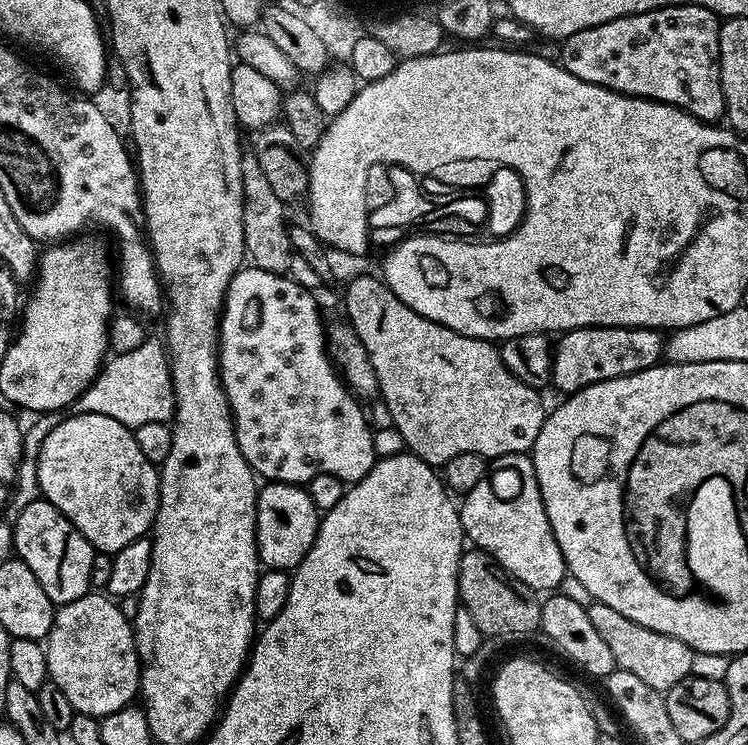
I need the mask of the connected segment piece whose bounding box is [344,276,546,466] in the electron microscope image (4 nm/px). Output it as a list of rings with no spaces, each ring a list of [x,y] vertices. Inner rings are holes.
[[[372,276],[354,277],[344,292],[344,308],[348,311],[347,323],[351,324],[352,329],[358,334],[358,338],[362,338],[362,346],[366,346],[366,354],[370,354],[370,362],[374,366],[374,374],[378,378],[379,399],[384,399],[384,404],[388,407],[388,416],[392,419],[397,434],[404,439],[403,447],[413,456],[422,458],[430,465],[443,466],[457,454],[478,454],[485,458],[493,458],[492,456],[505,458],[508,455],[531,453],[534,442],[538,438],[538,430],[542,430],[544,425],[546,407],[544,408],[543,402],[540,401],[541,393],[537,389],[526,386],[526,382],[522,382],[518,378],[514,378],[514,374],[510,374],[510,370],[502,362],[499,347],[493,341],[479,340],[473,336],[458,334],[447,328],[445,324],[439,324],[418,314],[410,306],[406,306],[406,302],[402,302],[402,298],[398,298],[398,294],[391,292],[383,279],[377,277],[376,280]]]

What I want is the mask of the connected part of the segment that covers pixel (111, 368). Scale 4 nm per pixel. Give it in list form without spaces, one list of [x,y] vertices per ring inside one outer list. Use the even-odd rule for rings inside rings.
[[[149,338],[135,350],[115,353],[101,367],[96,381],[73,403],[76,405],[76,416],[83,412],[106,414],[106,418],[114,418],[114,422],[122,422],[122,426],[133,430],[146,426],[146,422],[169,423],[176,414],[176,399],[172,366],[168,362],[165,345]]]

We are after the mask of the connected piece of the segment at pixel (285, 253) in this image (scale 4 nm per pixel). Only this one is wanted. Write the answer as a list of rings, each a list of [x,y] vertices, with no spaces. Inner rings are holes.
[[[255,153],[242,154],[243,240],[247,259],[253,267],[268,273],[285,275],[294,255],[290,242],[289,223],[286,224],[286,204],[278,198],[266,181]]]

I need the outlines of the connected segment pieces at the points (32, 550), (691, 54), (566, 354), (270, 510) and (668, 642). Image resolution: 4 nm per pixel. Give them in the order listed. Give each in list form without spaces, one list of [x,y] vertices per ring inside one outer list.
[[[43,498],[32,501],[16,515],[13,528],[17,557],[33,570],[53,605],[67,606],[89,593],[95,548],[52,503]]]
[[[673,2],[668,8],[655,8],[649,12],[642,14],[634,14],[633,16],[623,16],[622,18],[614,18],[610,22],[602,22],[602,26],[594,26],[586,30],[578,30],[578,34],[567,36],[559,45],[560,56],[559,63],[570,74],[574,74],[574,78],[582,78],[582,82],[594,82],[594,86],[602,86],[609,88],[615,92],[621,92],[627,96],[641,96],[647,100],[660,100],[663,104],[669,104],[675,108],[681,108],[682,111],[690,113],[694,118],[705,122],[716,122],[725,115],[724,111],[724,91],[720,85],[720,25],[721,17],[717,13],[712,12],[706,6],[698,6],[695,2],[688,4],[680,4]]]
[[[572,328],[555,341],[551,387],[564,392],[560,394],[571,394],[594,382],[654,368],[664,356],[665,339],[665,333],[654,328]]]
[[[265,483],[256,493],[256,553],[260,555],[261,565],[268,570],[295,570],[302,558],[306,558],[316,531],[320,529],[321,519],[321,513],[314,506],[307,487],[299,484]]]
[[[593,602],[589,605],[590,623],[598,635],[610,646],[610,654],[614,654],[617,668],[630,670],[640,681],[646,682],[654,690],[666,693],[670,686],[678,686],[687,676],[693,675],[692,647],[678,638],[670,638],[670,634],[658,634],[658,630],[650,630],[650,626],[638,626],[638,622],[630,622],[626,614],[618,614],[611,606]]]

